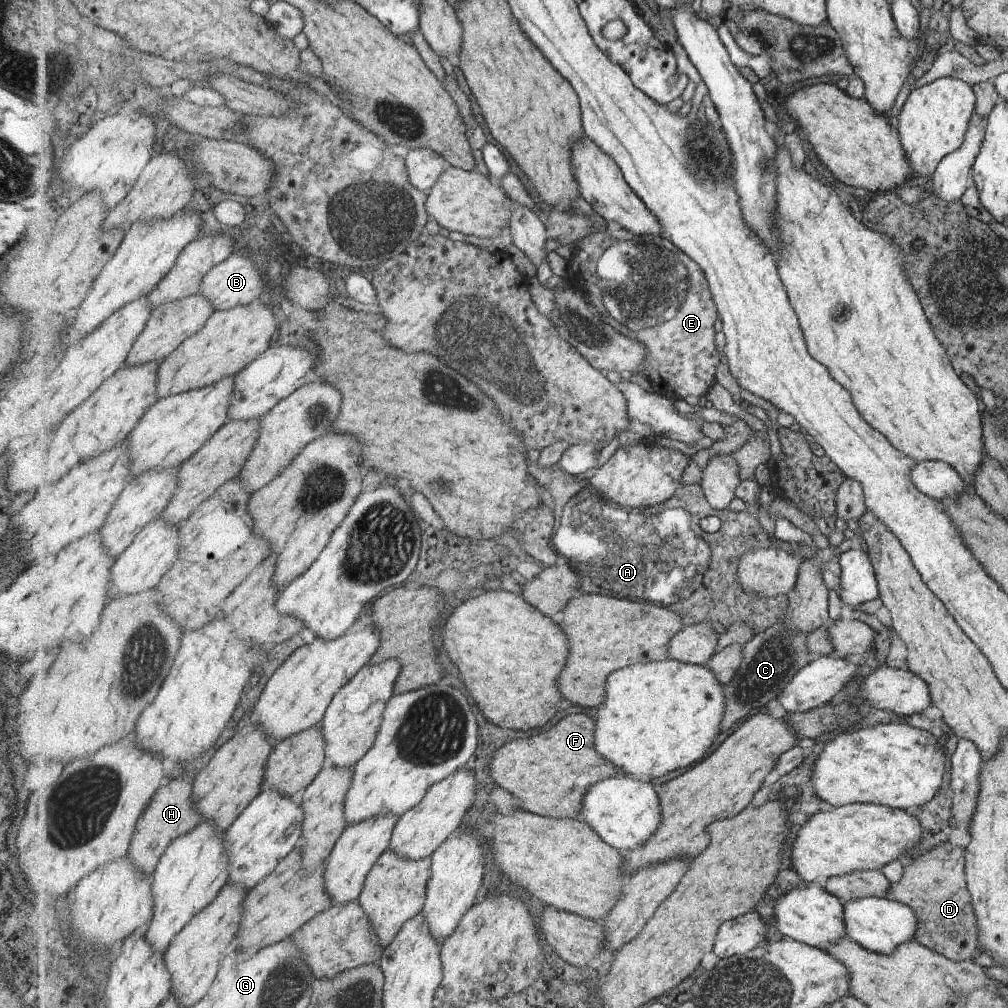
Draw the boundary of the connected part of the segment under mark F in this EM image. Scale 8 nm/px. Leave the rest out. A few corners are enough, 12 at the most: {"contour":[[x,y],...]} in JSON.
{"contour":[[570,714],[489,764],[525,811],[582,819],[589,788],[622,772],[596,719]]}

